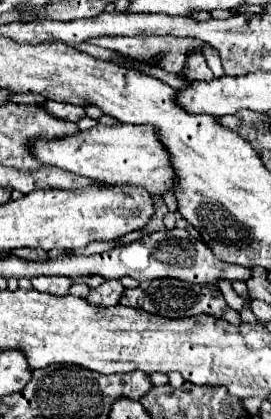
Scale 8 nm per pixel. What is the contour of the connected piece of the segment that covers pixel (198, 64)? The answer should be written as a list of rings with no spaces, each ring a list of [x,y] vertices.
[[[200,51],[191,52],[185,63],[184,72],[189,81],[210,81],[214,78],[211,69]]]

